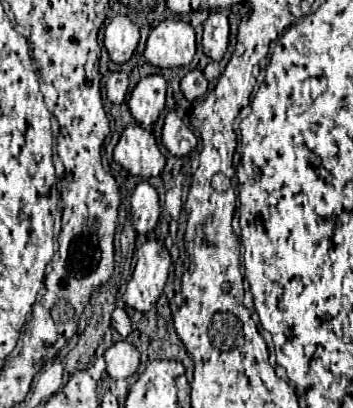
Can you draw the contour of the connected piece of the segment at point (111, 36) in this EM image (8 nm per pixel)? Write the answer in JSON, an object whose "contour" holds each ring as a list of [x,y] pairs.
{"contour":[[[115,16],[105,28],[103,44],[111,60],[123,64],[133,56],[139,44],[139,28],[127,16]]]}

